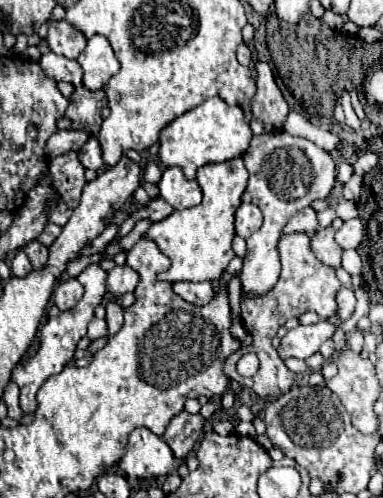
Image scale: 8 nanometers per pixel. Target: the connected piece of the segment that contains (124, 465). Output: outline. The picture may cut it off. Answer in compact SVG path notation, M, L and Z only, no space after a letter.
M135 428L125 446L125 454L119 460L119 468L127 476L157 478L167 476L175 466L175 456L161 436L149 428Z

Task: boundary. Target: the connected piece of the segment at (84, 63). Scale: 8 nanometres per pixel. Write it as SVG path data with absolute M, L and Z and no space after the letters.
M93 36L87 40L87 46L77 62L83 68L83 84L87 90L105 88L109 78L119 70L119 60L111 50L109 40L103 36Z

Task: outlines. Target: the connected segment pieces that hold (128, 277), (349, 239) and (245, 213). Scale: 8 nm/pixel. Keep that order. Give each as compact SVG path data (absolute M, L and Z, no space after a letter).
M115 266L107 278L107 292L111 296L119 298L127 292L133 292L137 282L139 282L139 276L129 266Z
M359 218L347 220L343 228L335 234L335 240L341 248L357 248L363 240L363 224Z
M241 204L235 214L235 230L241 238L249 238L253 232L261 228L263 214L255 204Z

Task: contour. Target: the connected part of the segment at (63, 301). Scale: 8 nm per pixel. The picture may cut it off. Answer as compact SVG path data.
M75 278L61 282L53 292L53 302L57 304L59 310L71 310L81 298L83 298L83 286Z

